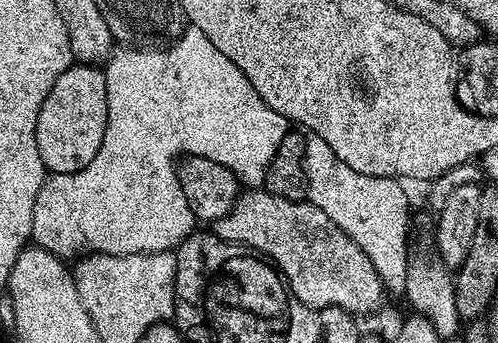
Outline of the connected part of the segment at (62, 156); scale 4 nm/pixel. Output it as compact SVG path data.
M74 63L55 79L55 87L43 99L43 107L39 107L39 119L35 127L35 143L39 143L39 155L43 159L46 170L50 174L74 173L91 159L95 159L95 151L103 143L103 131L107 127L107 95L105 94L105 75L97 65Z

